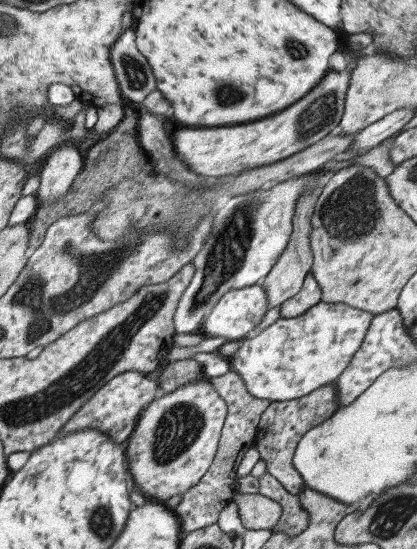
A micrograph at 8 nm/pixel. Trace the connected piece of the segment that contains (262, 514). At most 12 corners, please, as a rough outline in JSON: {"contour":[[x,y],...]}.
{"contour":[[262,494],[233,495],[243,526],[272,528],[281,505]]}

